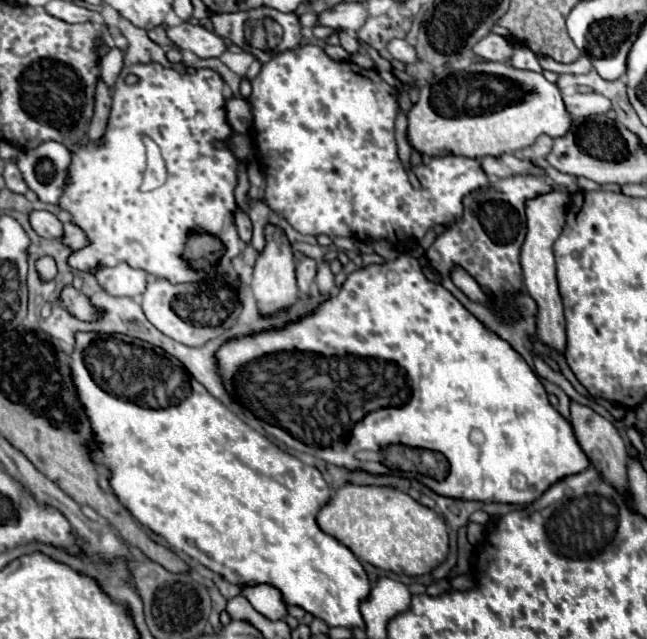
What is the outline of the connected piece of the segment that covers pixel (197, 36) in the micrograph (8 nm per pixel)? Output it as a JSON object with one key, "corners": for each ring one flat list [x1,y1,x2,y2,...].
{"corners":[[181,22,179,26,167,28,167,38,179,48,197,54,199,58,217,58,225,52,225,42,215,32,195,26,191,22]]}

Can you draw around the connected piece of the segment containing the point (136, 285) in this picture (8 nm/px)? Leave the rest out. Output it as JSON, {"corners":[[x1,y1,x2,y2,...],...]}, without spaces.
{"corners":[[119,264,115,268,101,268,95,272,95,278,111,296,139,298,147,286,147,274,143,274,143,270,133,270,127,264]]}

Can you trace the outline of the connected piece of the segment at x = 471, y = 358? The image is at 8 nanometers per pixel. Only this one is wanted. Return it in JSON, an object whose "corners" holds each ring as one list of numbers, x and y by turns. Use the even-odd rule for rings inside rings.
{"corners":[[401,254,399,258,395,258,391,262,385,262,385,264,371,264,371,266,365,266,365,268,359,268,359,270,351,272,337,294,329,296,313,312,309,312,305,316,299,316,297,320,293,320,293,322,289,322,289,324,285,324,281,328,261,330,261,332,229,338,217,350,215,360,217,360,217,372,219,372,221,380,223,380,223,386,225,386,227,394,231,396,231,400,241,408,241,416,245,420,247,420,247,410,249,410,249,414,257,418,257,424,261,424,263,432,271,440,277,440,279,444,283,444,283,446,287,446,291,450,311,454,315,458,321,458,327,464,335,464,335,466,347,468,347,470,365,470,365,472,373,475,393,474,381,462,363,462,361,464,359,460,355,460,353,454,359,452,359,450,375,450,377,452,377,450,381,450,381,448,385,448,389,444,405,444,405,446,413,446,413,448,427,448,427,450,441,452,449,460,449,476,445,480,429,480,427,482,429,484,427,487,434,491,435,494,447,496,447,498,459,498,459,500,531,504,551,484,559,482,565,476,583,472,589,466,587,456,583,454,583,450,579,450,579,444,575,442,571,424,549,404,543,384,539,382,537,374,529,368,529,364,521,358,521,354,515,352,507,340,503,340,495,332,487,330,485,324,481,324,439,282,427,280,423,270,421,270,419,260,411,258,407,254],[271,366,277,366,277,378,273,376,273,370,269,370],[285,382,293,382,295,392,287,390],[513,474,523,474,525,476,525,486,521,490,513,488,513,484,511,484]]}

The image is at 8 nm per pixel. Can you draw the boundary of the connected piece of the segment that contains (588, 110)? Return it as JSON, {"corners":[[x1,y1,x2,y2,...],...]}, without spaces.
{"corners":[[573,94,573,96,563,96,563,104,567,112,575,118,585,118,591,114,605,114,611,108,611,102,603,98,601,94]]}

